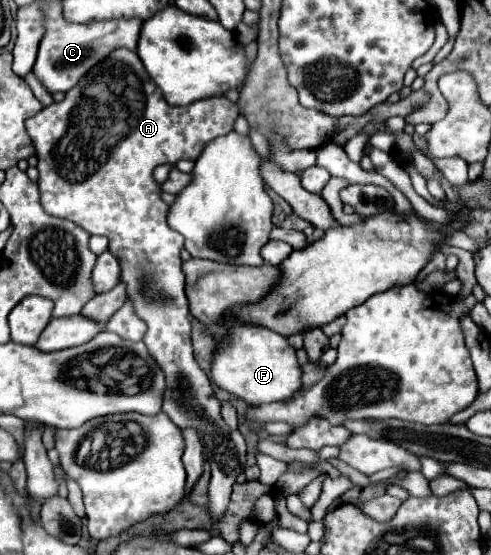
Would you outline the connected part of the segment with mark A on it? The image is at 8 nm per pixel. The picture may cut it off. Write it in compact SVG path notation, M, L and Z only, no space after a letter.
M119 48L91 72L87 72L87 76L83 76L79 84L65 94L65 100L53 102L25 122L27 134L39 158L39 194L45 212L57 218L73 220L89 234L105 234L109 238L109 250L121 264L121 282L127 284L127 296L131 298L131 302L137 302L137 316L147 324L143 342L165 374L167 388L163 392L163 412L179 428L197 428L201 436L205 458L211 464L207 508L215 518L225 512L231 496L231 486L245 468L245 440L239 430L231 430L221 418L219 400L213 394L211 382L193 358L191 314L183 290L185 276L181 272L179 256L183 248L183 236L167 226L169 206L161 200L161 184L153 178L153 170L159 164L197 160L207 142L233 130L237 116L237 104L229 102L225 96L203 98L185 108L169 106L161 96L161 90L151 82L139 56L135 52Z

